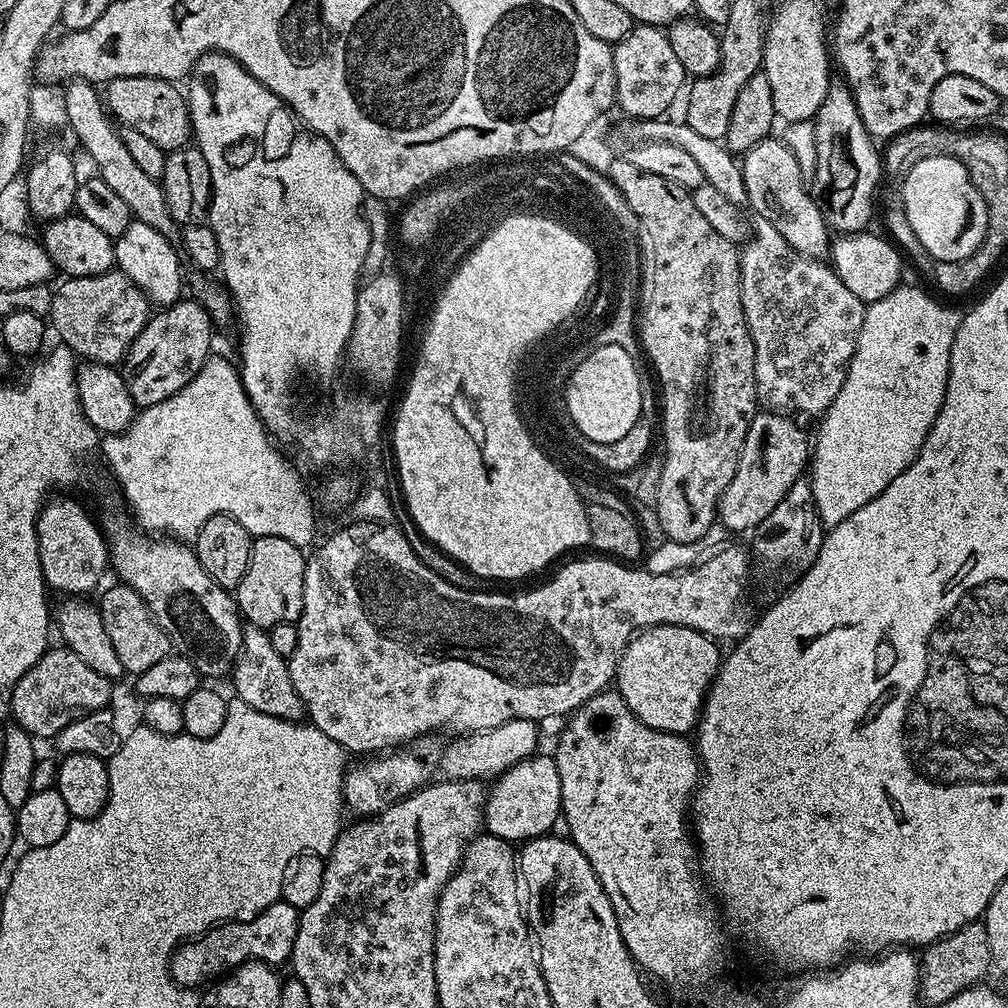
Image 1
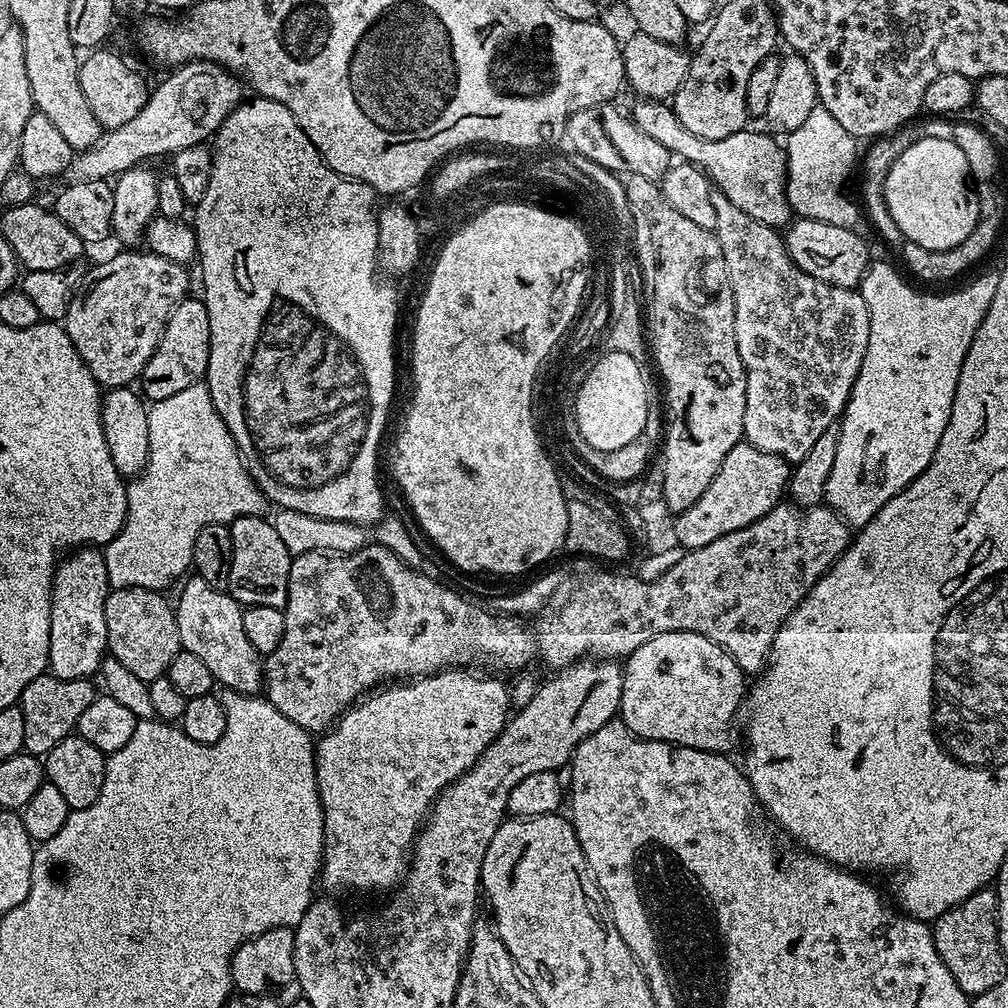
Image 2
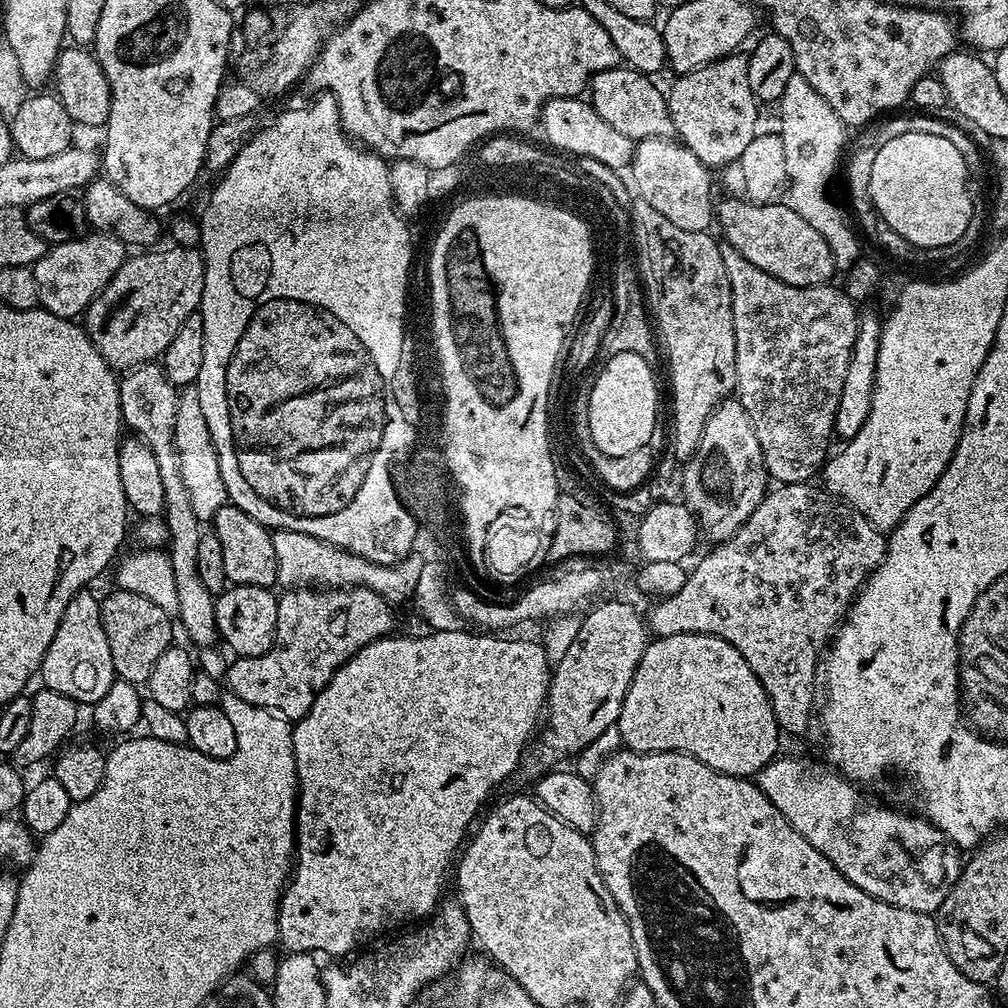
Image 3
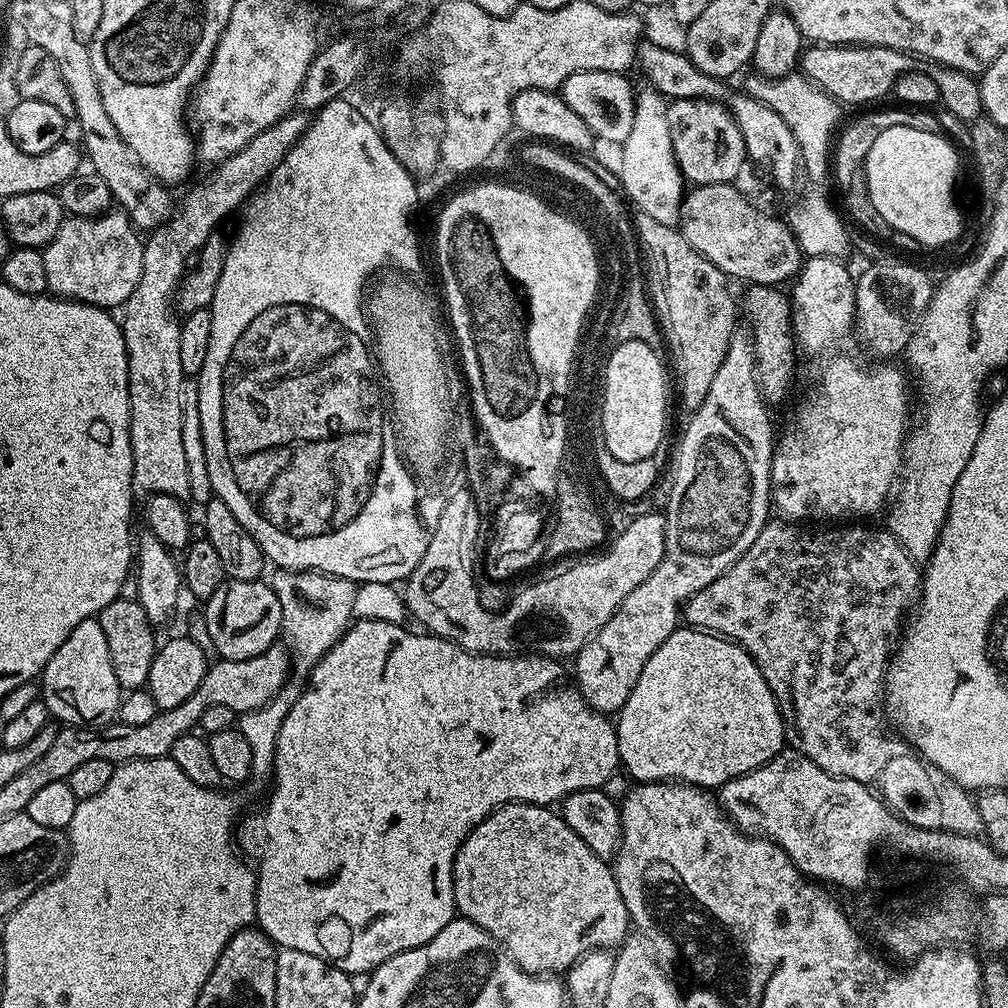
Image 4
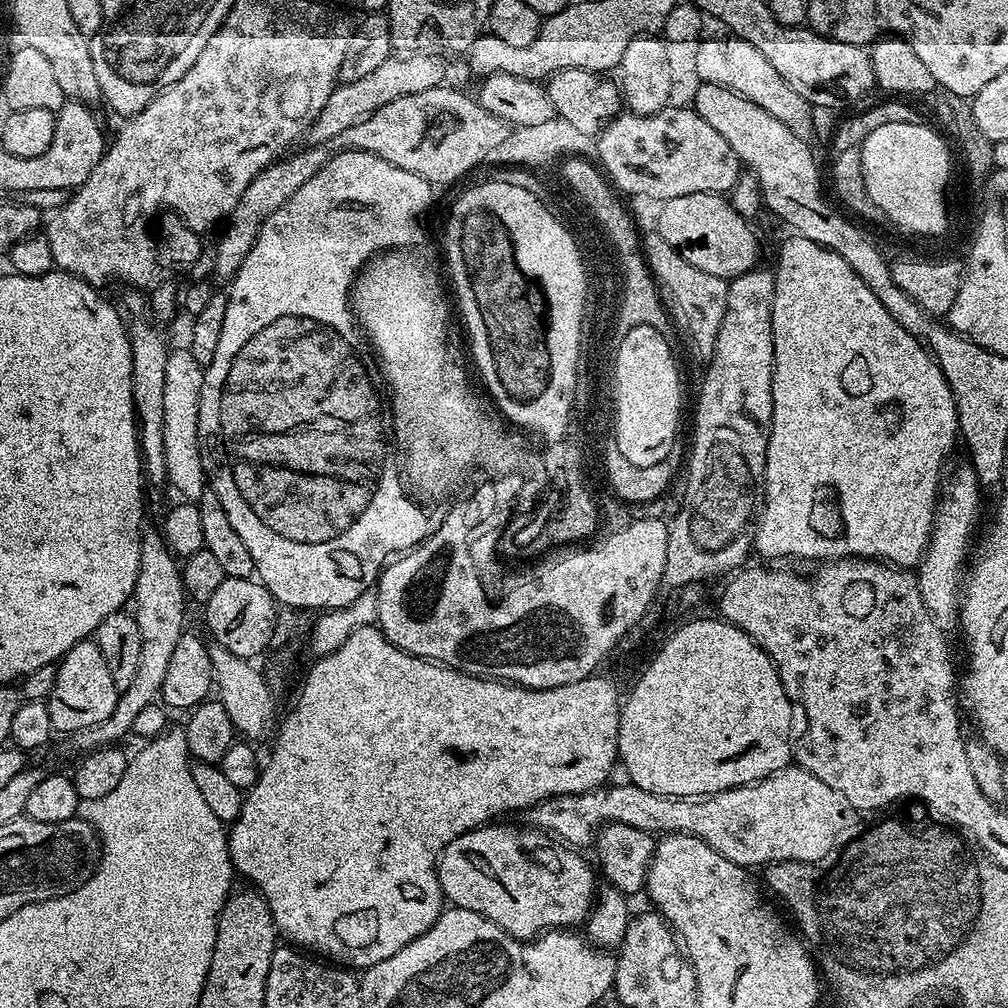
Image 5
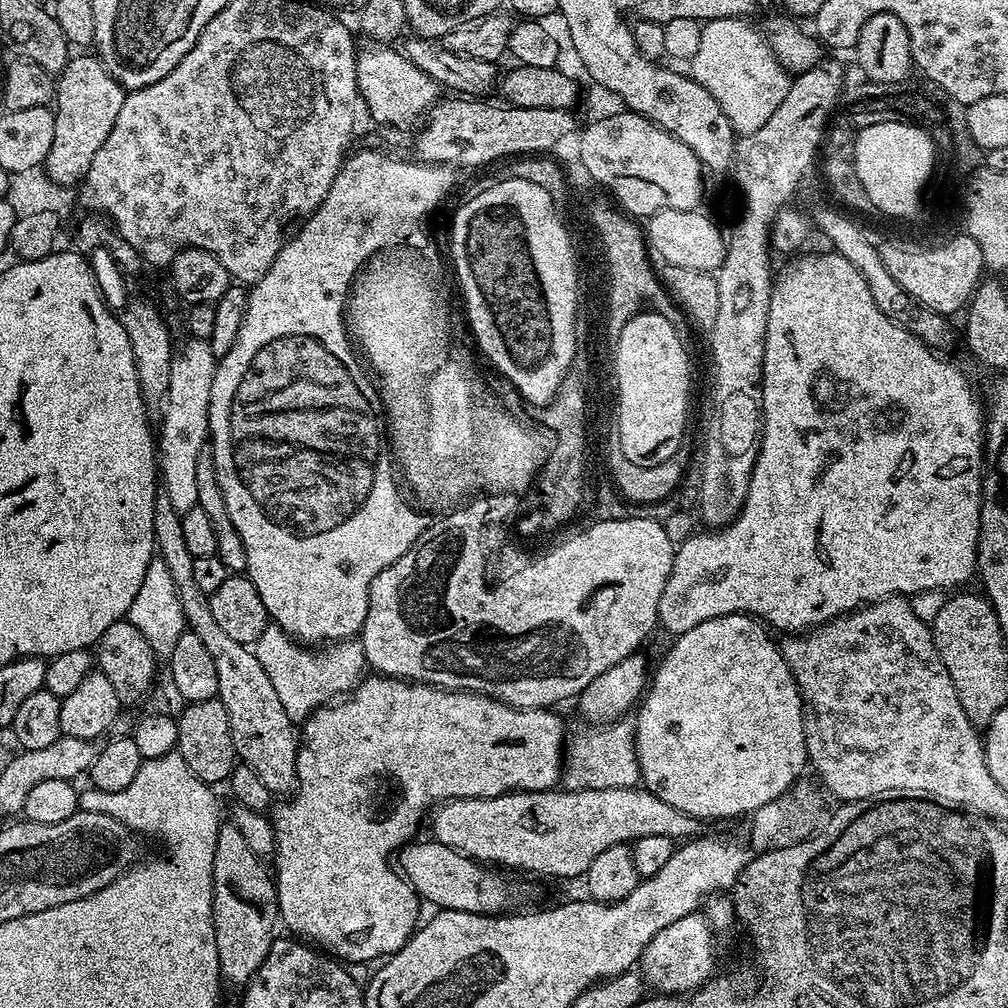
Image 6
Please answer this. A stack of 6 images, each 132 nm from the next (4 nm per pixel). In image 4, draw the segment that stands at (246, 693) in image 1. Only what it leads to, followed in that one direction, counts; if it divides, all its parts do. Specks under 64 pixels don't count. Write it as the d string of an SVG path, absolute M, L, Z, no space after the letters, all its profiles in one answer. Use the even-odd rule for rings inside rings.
M296 110L274 126L262 130L262 134L238 150L238 154L215 165L213 172L216 173L209 178L208 184L194 189L181 204L179 201L168 223L147 233L142 254L142 278L138 278L134 294L130 294L122 306L122 327L128 355L132 487L137 493L168 493L183 501L191 497L190 466L182 442L182 394L186 377L178 351L180 320L174 311L174 297L186 275L186 265L219 229L216 227L267 180L278 162L282 162L282 158L286 158L289 150L300 141L309 123L309 117Z

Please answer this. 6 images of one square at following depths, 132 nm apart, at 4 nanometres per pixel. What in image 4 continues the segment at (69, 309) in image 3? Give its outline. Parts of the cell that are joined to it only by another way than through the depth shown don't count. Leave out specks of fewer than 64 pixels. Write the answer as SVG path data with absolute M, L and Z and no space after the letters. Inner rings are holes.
M122 210L100 216L68 216L52 243L43 249L48 292L105 310L119 309L142 278L144 240Z

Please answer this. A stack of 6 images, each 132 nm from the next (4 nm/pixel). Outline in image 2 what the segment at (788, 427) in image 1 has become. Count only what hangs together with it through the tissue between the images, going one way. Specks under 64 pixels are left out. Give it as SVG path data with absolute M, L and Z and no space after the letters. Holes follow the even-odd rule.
M747 442L735 444L730 454L726 454L718 474L714 474L714 482L706 486L702 498L675 517L673 528L679 547L684 550L701 548L714 542L714 538L722 538L722 534L750 526L750 522L762 518L781 503L789 475L788 461L778 454L766 454Z

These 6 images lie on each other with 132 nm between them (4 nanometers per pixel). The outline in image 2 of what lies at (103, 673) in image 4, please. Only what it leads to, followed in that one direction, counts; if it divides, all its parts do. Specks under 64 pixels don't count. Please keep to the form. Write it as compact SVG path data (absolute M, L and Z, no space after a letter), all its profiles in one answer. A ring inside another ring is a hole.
M81 546L55 565L52 574L52 605L48 637L48 668L51 675L67 680L95 677L108 652L106 638L106 598L108 575L103 551L96 546Z

